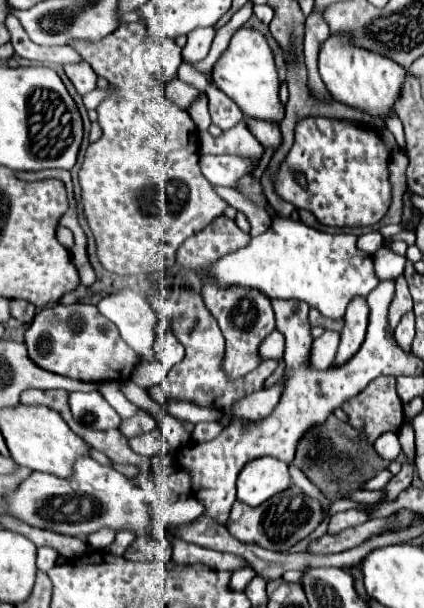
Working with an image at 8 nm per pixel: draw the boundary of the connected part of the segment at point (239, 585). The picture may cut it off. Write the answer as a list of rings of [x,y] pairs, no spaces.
[[[247,565],[247,567],[243,567],[243,569],[237,569],[235,573],[233,573],[233,577],[231,577],[231,589],[235,589],[235,591],[243,591],[245,587],[247,587],[247,583],[255,577],[257,573],[255,573],[255,569],[251,567],[251,565]]]

